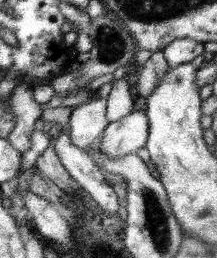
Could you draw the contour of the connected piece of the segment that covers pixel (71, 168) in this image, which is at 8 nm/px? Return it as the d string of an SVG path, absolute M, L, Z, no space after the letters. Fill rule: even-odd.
M67 123L58 124L53 130L55 138L52 145L68 174L82 187L82 190L86 190L92 196L92 200L102 210L118 214L120 206L115 190L104 178L99 166L95 165L95 160L72 142Z

